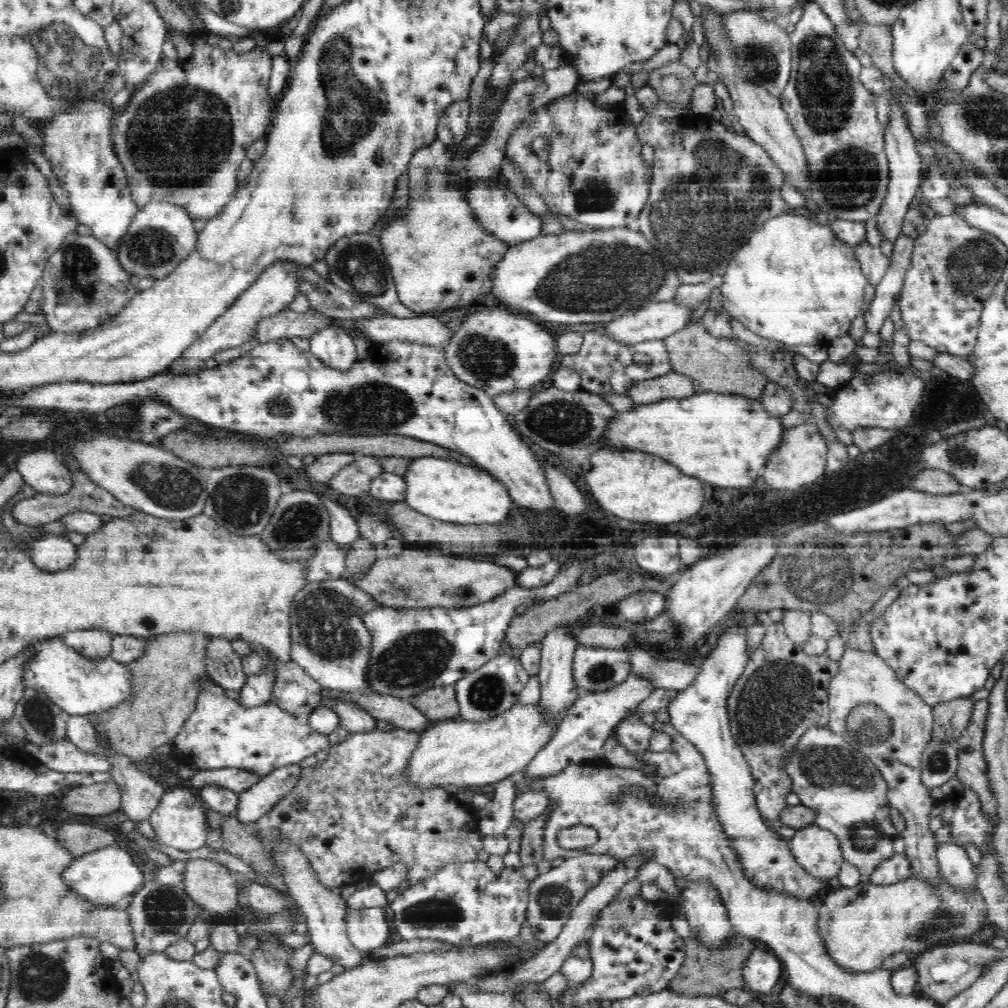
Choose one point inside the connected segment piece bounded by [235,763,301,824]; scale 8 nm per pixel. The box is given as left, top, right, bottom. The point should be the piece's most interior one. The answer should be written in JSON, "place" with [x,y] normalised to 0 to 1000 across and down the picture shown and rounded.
{"place":[252,797]}

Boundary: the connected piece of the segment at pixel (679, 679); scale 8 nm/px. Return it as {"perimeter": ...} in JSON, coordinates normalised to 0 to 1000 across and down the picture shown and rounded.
{"perimeter":[[[629,635],[623,637],[617,644],[623,646],[627,660],[625,668],[642,673],[651,684],[678,686],[686,680],[694,665],[686,658],[649,653],[645,651],[643,645],[639,645],[635,637]]]}

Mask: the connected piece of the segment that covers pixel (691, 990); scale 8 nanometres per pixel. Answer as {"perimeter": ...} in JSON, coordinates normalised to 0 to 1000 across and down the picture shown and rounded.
{"perimeter":[[[730,925],[728,931],[724,931],[720,937],[713,938],[712,940],[703,940],[703,938],[696,937],[691,930],[687,929],[680,931],[679,935],[679,954],[664,976],[663,982],[684,988],[707,987],[717,989],[717,986],[722,982],[739,980],[736,961],[747,942],[752,941],[747,932]]]}

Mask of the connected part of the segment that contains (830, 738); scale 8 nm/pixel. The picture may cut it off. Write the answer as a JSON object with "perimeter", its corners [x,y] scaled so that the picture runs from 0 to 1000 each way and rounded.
{"perimeter":[[[821,720],[802,721],[778,752],[776,764],[784,769],[785,786],[792,789],[797,800],[811,806],[808,816],[830,829],[836,852],[849,859],[855,875],[861,874],[873,855],[898,845],[894,826],[884,814],[881,777],[866,754]]]}

